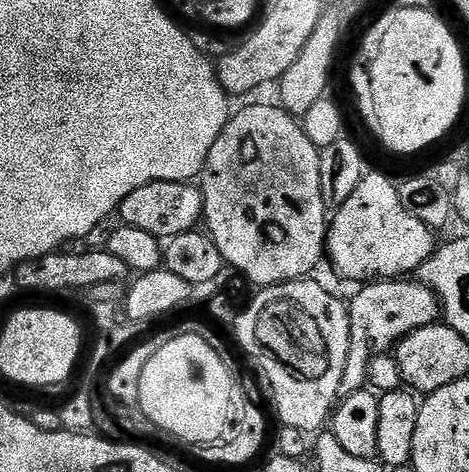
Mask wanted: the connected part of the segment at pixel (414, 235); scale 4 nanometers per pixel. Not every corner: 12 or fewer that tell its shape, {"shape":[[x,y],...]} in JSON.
{"shape":[[364,173],[325,254],[367,280],[411,276],[437,249],[383,174]]}

